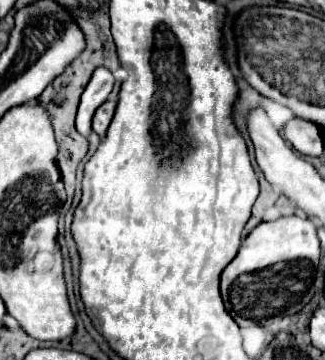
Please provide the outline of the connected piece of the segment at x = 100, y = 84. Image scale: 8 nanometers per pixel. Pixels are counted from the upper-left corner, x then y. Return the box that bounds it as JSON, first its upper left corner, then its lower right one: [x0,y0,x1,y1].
[75,68,113,136]

